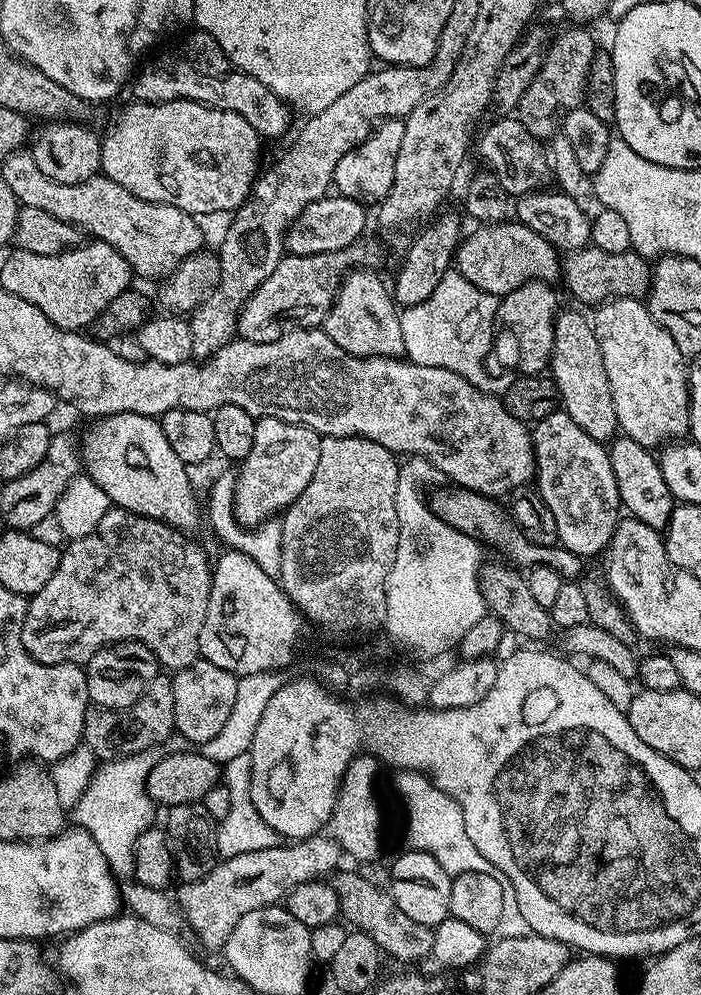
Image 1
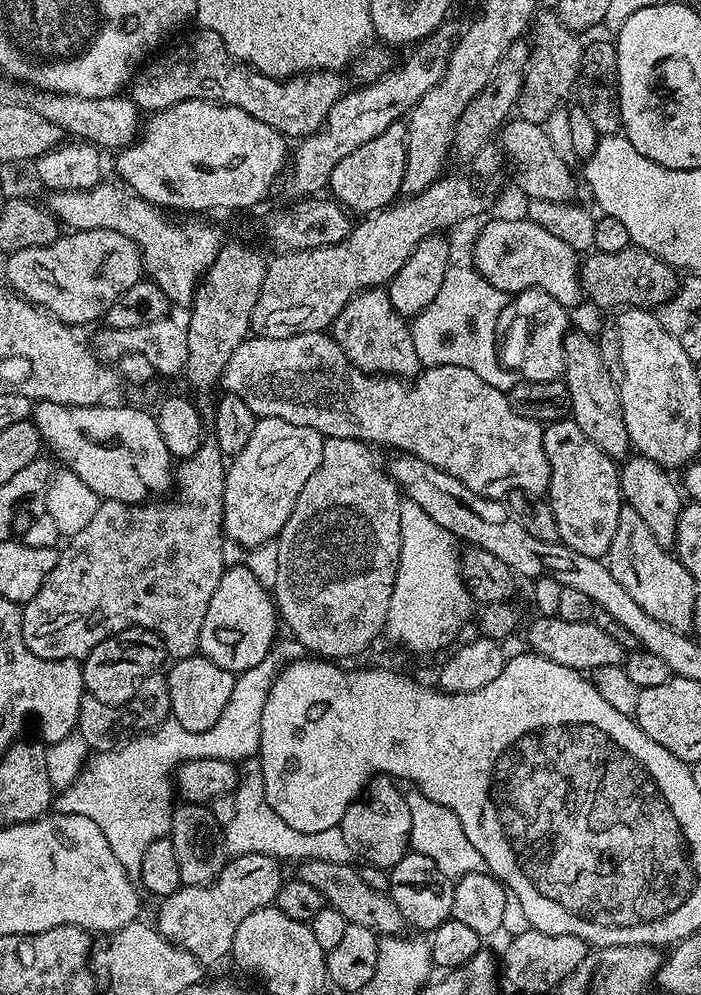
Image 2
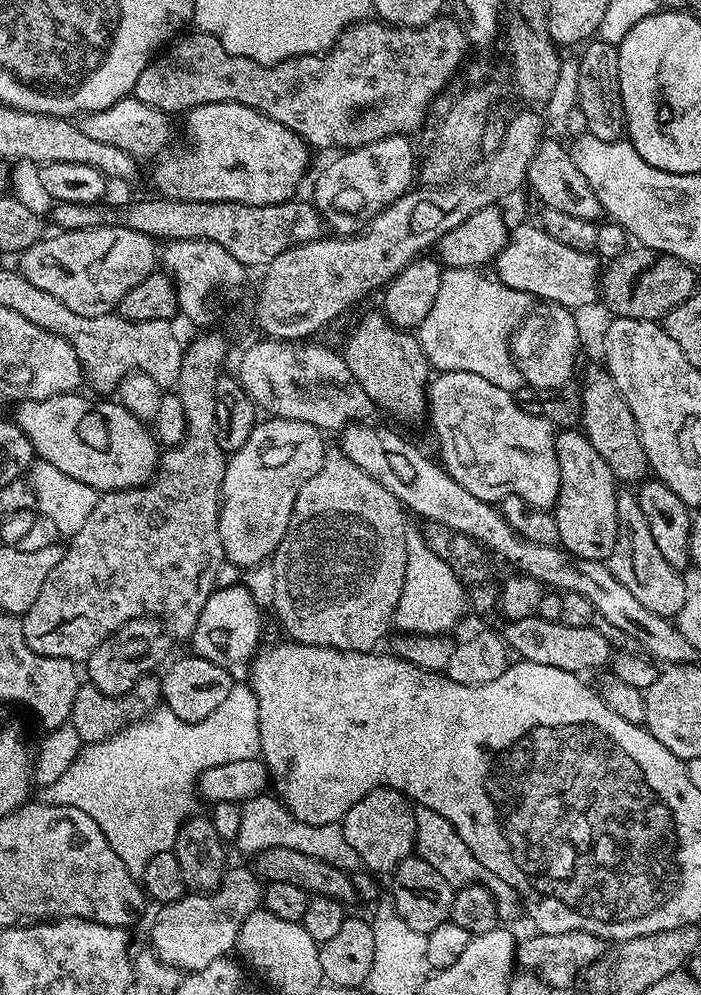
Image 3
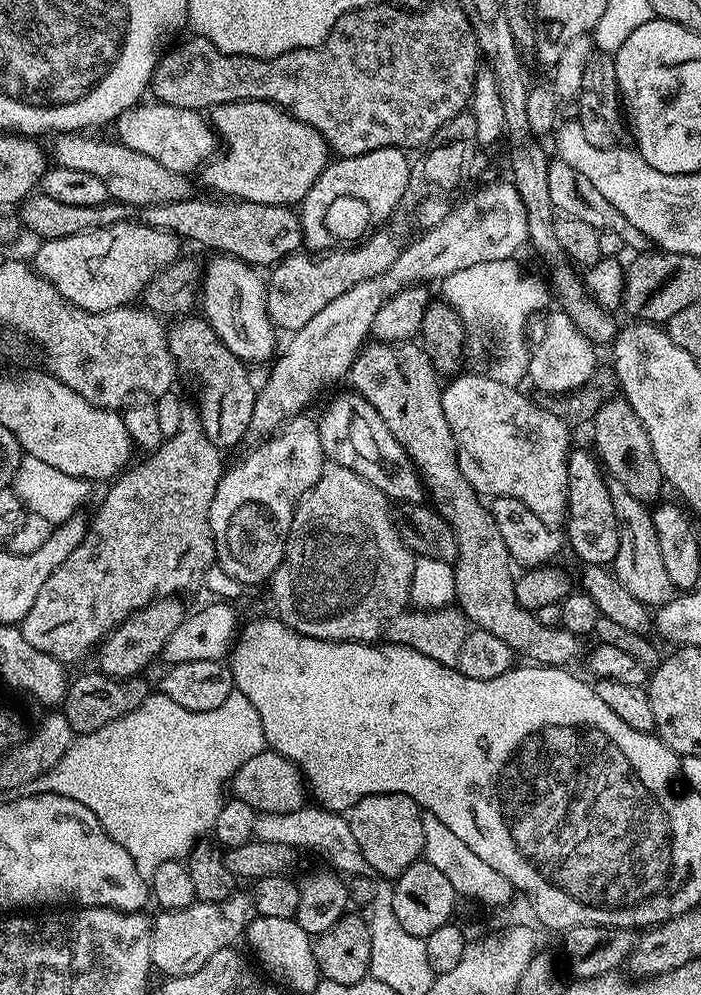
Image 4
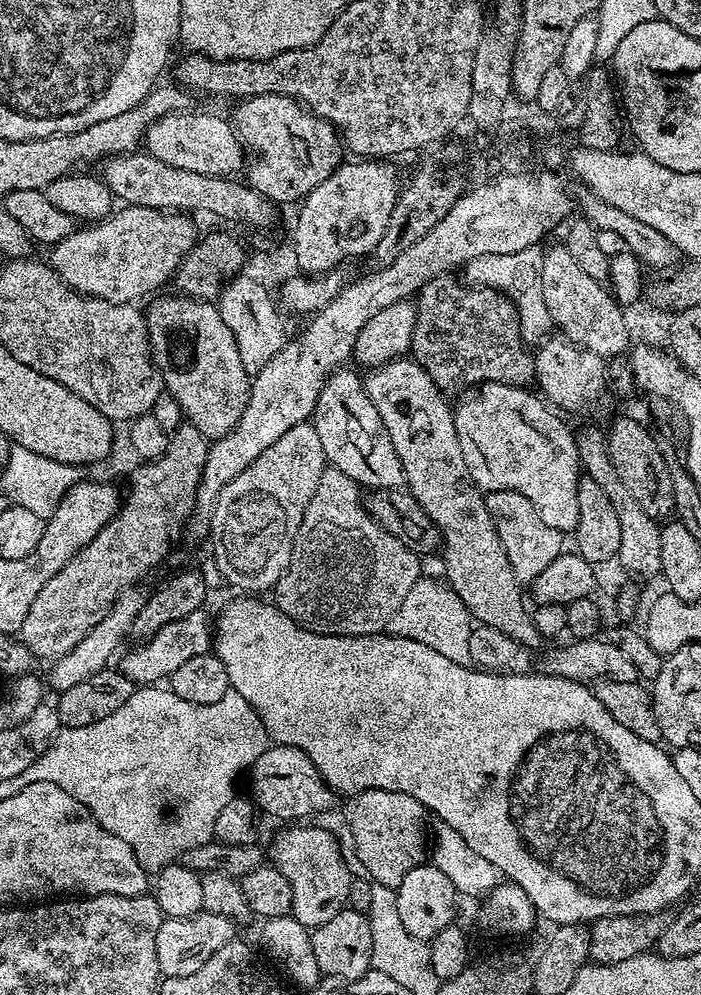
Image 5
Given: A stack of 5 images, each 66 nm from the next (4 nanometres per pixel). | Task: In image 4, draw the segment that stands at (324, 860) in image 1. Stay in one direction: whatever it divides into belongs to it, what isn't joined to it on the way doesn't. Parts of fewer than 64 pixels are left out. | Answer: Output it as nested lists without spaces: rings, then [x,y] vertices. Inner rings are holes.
[[[237,890],[231,896],[227,896],[221,904],[205,904],[197,902],[186,906],[182,910],[161,911],[152,922],[152,941],[150,942],[150,954],[152,955],[152,967],[157,973],[165,972],[165,977],[185,976],[194,974],[194,970],[202,970],[218,950],[233,947],[236,939],[245,935],[250,917],[254,912],[254,900],[243,890]]]

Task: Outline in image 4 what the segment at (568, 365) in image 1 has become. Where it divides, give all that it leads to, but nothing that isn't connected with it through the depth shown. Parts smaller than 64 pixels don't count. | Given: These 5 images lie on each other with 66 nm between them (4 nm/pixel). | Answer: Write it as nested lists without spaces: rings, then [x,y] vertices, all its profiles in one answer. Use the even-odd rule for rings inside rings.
[[[623,398],[606,401],[590,423],[590,430],[593,444],[591,447],[605,473],[626,486],[626,490],[630,490],[630,494],[634,494],[634,498],[638,498],[643,504],[651,505],[659,501],[660,491],[666,488],[666,481],[662,470],[658,470],[650,438],[628,401]]]

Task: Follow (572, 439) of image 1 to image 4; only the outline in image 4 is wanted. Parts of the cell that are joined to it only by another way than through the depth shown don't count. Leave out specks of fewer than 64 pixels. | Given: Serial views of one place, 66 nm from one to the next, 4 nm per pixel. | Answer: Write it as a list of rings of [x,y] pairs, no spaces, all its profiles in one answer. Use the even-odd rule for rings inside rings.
[[[569,451],[566,466],[566,482],[568,483],[568,511],[566,525],[566,544],[572,547],[574,555],[580,559],[581,565],[598,564],[608,566],[615,561],[620,541],[618,518],[614,518],[614,505],[610,503],[609,481],[597,457],[591,451]]]

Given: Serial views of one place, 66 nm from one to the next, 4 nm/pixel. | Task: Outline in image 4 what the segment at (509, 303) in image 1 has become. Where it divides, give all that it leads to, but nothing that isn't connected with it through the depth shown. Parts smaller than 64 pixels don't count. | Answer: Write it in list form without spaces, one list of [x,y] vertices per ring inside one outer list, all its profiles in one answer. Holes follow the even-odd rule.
[[[548,310],[537,315],[526,329],[526,340],[530,345],[528,353],[527,379],[544,392],[569,394],[584,386],[586,381],[598,372],[598,361],[594,344],[576,328],[564,311]]]

